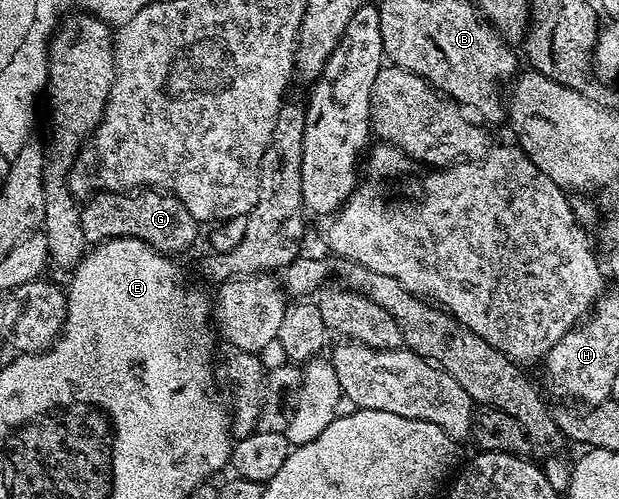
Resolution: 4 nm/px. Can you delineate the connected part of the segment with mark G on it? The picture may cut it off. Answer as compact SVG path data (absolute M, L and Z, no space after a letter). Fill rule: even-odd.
M156 188L128 192L103 190L81 206L81 227L86 243L100 244L113 238L137 238L166 256L178 256L197 238L199 224L175 195Z

